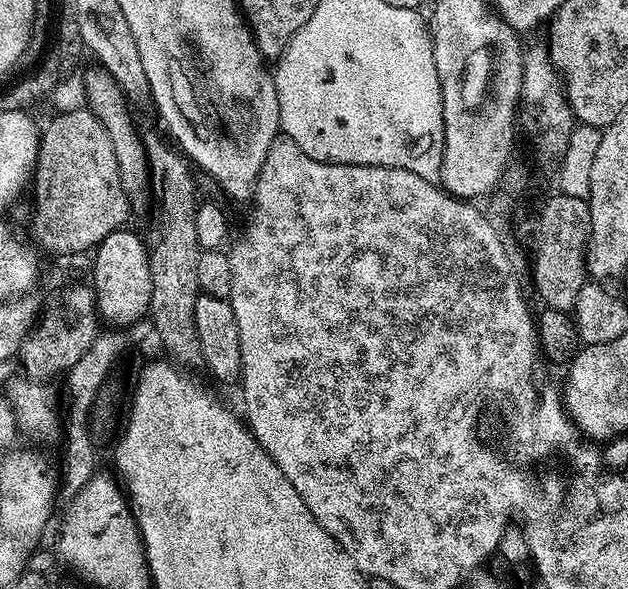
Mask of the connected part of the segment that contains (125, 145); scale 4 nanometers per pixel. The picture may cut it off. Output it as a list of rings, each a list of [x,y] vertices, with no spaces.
[[[98,71],[93,81],[85,85],[85,97],[87,107],[107,127],[107,135],[113,140],[115,147],[115,159],[119,163],[119,175],[123,183],[123,191],[129,196],[130,206],[137,207],[151,197],[151,170],[149,156],[145,153],[145,143],[142,134],[137,134],[133,126],[133,117],[129,114],[129,105],[125,102],[125,93],[116,85],[115,77],[111,73]]]

